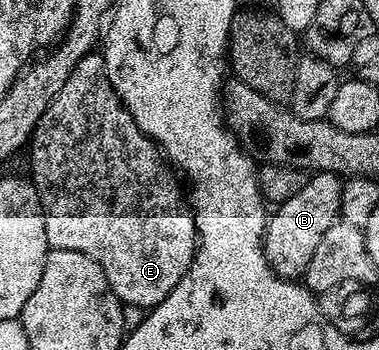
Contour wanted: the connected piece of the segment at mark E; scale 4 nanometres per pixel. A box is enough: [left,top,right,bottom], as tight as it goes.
[27,52,197,308]

